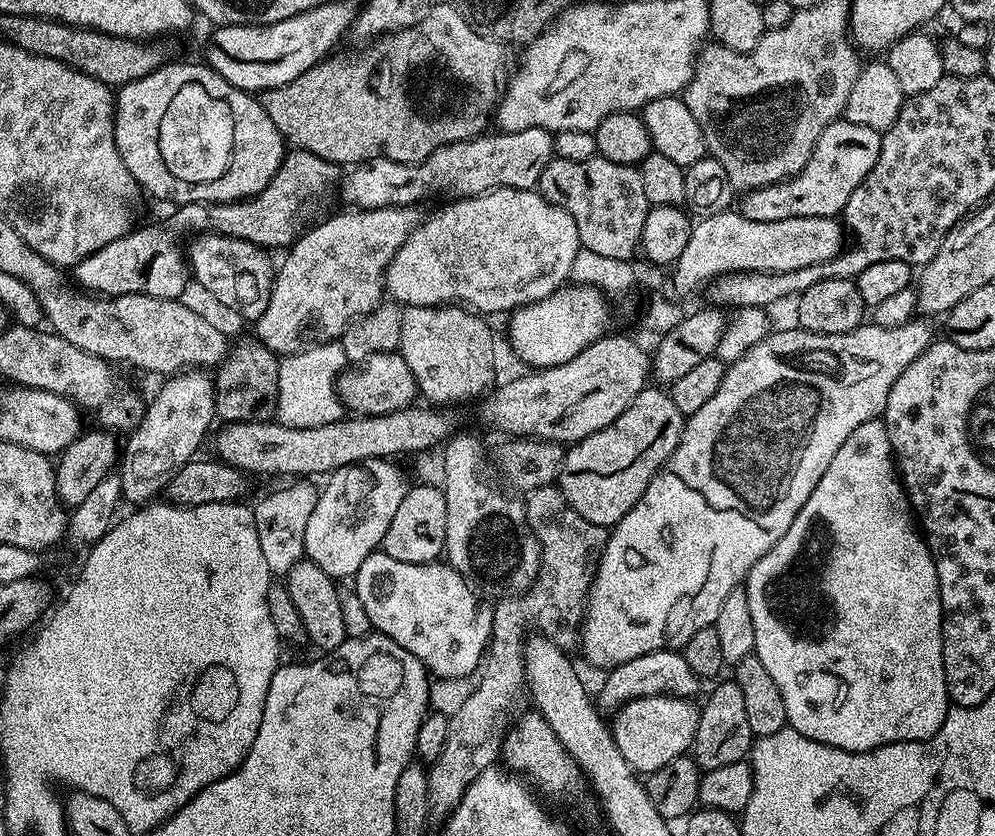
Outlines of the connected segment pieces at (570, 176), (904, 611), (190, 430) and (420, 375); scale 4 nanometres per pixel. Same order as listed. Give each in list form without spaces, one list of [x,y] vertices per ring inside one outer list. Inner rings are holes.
[[[599,154],[591,156],[586,162],[570,162],[569,160],[561,160],[554,158],[546,166],[546,170],[542,170],[542,178],[538,185],[540,195],[547,198],[554,206],[562,206],[562,210],[566,210],[566,214],[570,214],[570,218],[574,218],[574,226],[578,226],[578,238],[580,239],[581,248],[586,250],[594,250],[594,254],[602,254],[602,258],[614,258],[615,260],[631,261],[632,255],[637,255],[640,248],[640,239],[642,238],[642,226],[646,226],[646,214],[650,207],[646,198],[646,190],[642,190],[642,178],[640,177],[639,167],[631,164],[619,164],[618,162],[610,162],[606,158],[602,158]]]
[[[883,419],[862,422],[858,430],[854,430],[854,434],[850,434],[850,438],[838,446],[838,454],[834,454],[830,466],[826,466],[826,474],[822,474],[818,486],[814,486],[814,494],[806,498],[798,518],[790,522],[790,530],[786,530],[786,534],[782,534],[782,538],[778,538],[772,549],[758,558],[756,565],[748,572],[746,587],[750,618],[754,622],[754,655],[762,662],[762,666],[766,666],[770,678],[774,678],[782,694],[788,727],[831,748],[841,748],[847,752],[873,752],[884,744],[897,744],[903,740],[928,740],[942,726],[950,701],[944,669],[944,611],[940,601],[936,563],[932,551],[928,549],[927,540],[918,531],[918,521],[898,475]]]
[[[185,370],[167,377],[153,400],[147,401],[144,417],[137,428],[127,433],[118,460],[120,495],[132,506],[144,506],[155,501],[169,482],[199,452],[200,443],[216,414],[216,386],[213,377],[204,370]]]
[[[437,304],[436,306],[414,306],[405,307],[402,311],[402,338],[400,339],[399,354],[410,366],[410,372],[416,379],[416,387],[421,397],[425,396],[427,403],[432,406],[452,406],[448,404],[460,404],[463,400],[479,401],[493,387],[496,376],[496,336],[492,333],[492,328],[487,324],[485,317],[481,313],[473,312],[471,308],[457,306],[455,304]]]

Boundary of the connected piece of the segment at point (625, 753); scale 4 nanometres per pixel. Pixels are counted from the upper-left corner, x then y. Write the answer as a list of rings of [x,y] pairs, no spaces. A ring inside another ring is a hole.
[[[643,696],[630,700],[610,720],[612,737],[626,762],[637,773],[651,774],[666,762],[685,755],[692,747],[692,739],[698,730],[700,708],[683,696]]]

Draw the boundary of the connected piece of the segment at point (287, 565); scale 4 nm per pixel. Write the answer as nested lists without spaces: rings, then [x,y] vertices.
[[[300,478],[276,492],[264,497],[257,505],[253,505],[255,529],[258,542],[261,543],[262,554],[266,564],[278,576],[287,575],[304,556],[306,525],[317,505],[319,489],[311,479]]]

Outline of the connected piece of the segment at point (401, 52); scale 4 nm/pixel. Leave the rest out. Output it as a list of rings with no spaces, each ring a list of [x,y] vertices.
[[[437,2],[433,8],[427,9],[421,15],[417,24],[403,28],[400,32],[389,32],[388,35],[373,39],[371,43],[361,48],[364,49],[354,53],[353,56],[333,55],[331,58],[325,58],[310,70],[306,70],[306,74],[294,78],[294,82],[290,82],[286,86],[270,88],[259,97],[259,102],[266,110],[266,114],[270,114],[270,122],[274,122],[274,126],[278,126],[278,130],[283,134],[285,141],[293,149],[302,148],[312,154],[318,154],[323,160],[329,160],[331,164],[337,166],[345,166],[344,164],[359,166],[366,163],[367,160],[378,159],[393,160],[403,164],[421,164],[427,156],[434,154],[434,150],[444,147],[445,144],[472,140],[475,136],[485,135],[489,131],[488,120],[490,124],[502,95],[502,85],[506,80],[506,75],[504,76],[504,52],[506,52],[506,48],[500,41],[491,40],[478,34],[474,30],[474,26],[470,26],[470,22],[466,22],[466,18],[462,18],[462,14],[455,3]]]

